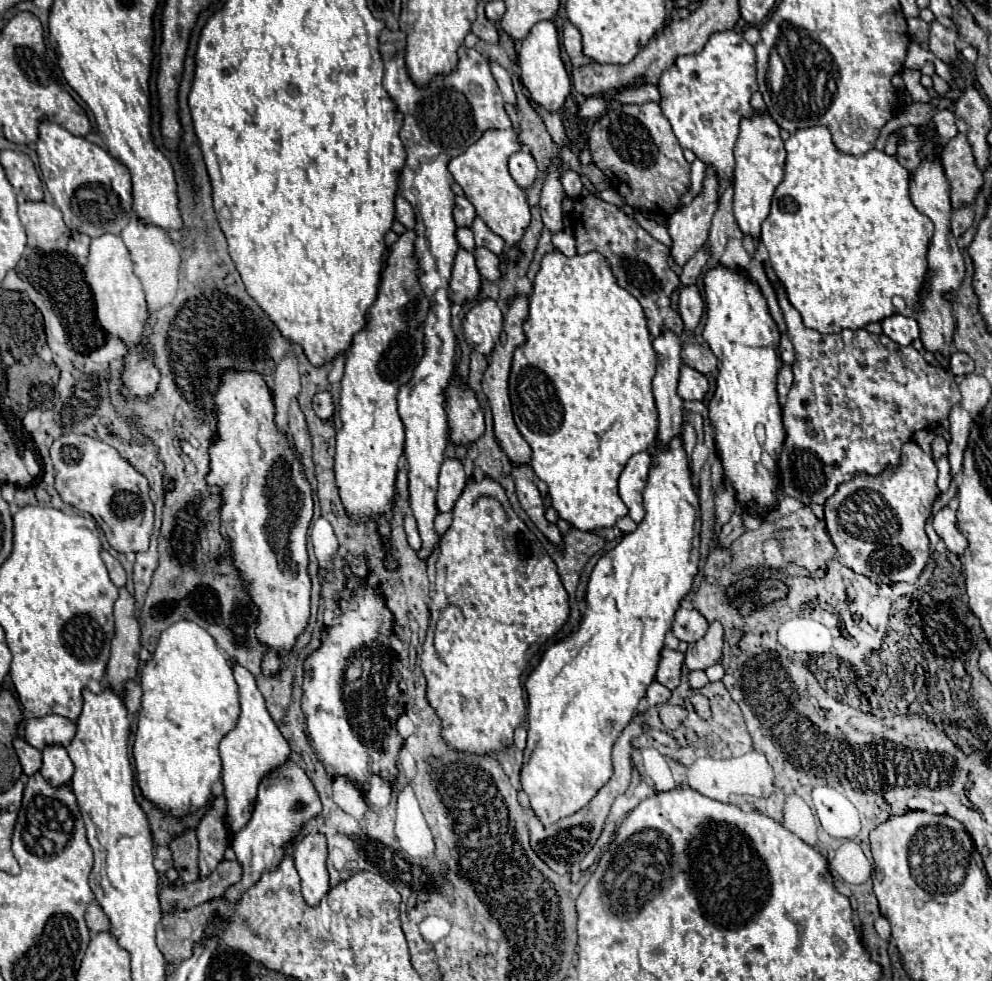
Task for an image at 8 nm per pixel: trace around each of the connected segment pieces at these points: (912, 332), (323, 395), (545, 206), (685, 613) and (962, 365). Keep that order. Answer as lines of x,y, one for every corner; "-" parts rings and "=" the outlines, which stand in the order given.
891,315
881,321
881,327
883,327
883,333
899,345
911,345
911,341
919,337
919,325
913,317
=
319,391
313,397
313,409
321,419
333,419
335,417
335,399
329,391
=
555,163
549,167
549,175
545,179
543,191
541,191
541,217
545,223
545,229
549,229
551,233
559,233
563,231
563,209
561,209
561,201
563,201
563,187
559,181
559,171
561,171
561,163
=
679,609
675,613
673,633
681,641
695,643
697,639
701,639
707,633
707,627
709,627
707,619
703,619
703,615
695,609
=
955,351
951,355
951,361
949,361
949,371
953,375
969,375
975,371
975,365
973,365
973,359
967,355
967,353
961,353
961,351

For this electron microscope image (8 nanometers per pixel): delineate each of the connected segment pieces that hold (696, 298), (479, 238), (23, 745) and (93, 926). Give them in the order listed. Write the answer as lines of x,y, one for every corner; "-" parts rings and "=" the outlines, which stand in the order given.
681,287
681,297
679,297
679,313
685,323
685,333
693,335
695,327
701,321
705,303
697,291
697,287
=
475,217
473,219
473,225
471,225
471,231
473,231
473,235
475,235
475,243
477,243
477,247
487,247
489,251
493,251
493,253
501,253
503,251
503,247
501,247
501,239
479,219
479,217
=
15,737
13,745
15,745
15,751
19,755
19,761
21,761
21,767
23,767
25,775
33,775
35,771
41,769
41,751
37,751
35,747
31,747
21,737
=
91,901
87,905
87,909
85,909
85,923
87,923
87,927
89,927
91,933
109,931
109,921
107,921
107,917
103,915
101,907
95,901

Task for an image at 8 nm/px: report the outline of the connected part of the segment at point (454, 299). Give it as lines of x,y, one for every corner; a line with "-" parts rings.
459,249
455,255
455,263
453,263
449,299
451,299
451,303
463,305
467,301
477,299
479,291
481,291
481,277
475,267
475,257
473,257
473,253

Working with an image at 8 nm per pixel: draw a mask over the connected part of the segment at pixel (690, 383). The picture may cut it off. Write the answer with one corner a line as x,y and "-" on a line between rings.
683,363
683,367
681,367
681,377
679,377
679,387
677,387
679,397
685,399
685,401
687,401
687,399
689,399
689,401
701,401
701,399
705,397
707,389
709,389
707,379
705,379
699,371
695,371
693,367
687,367
687,365

